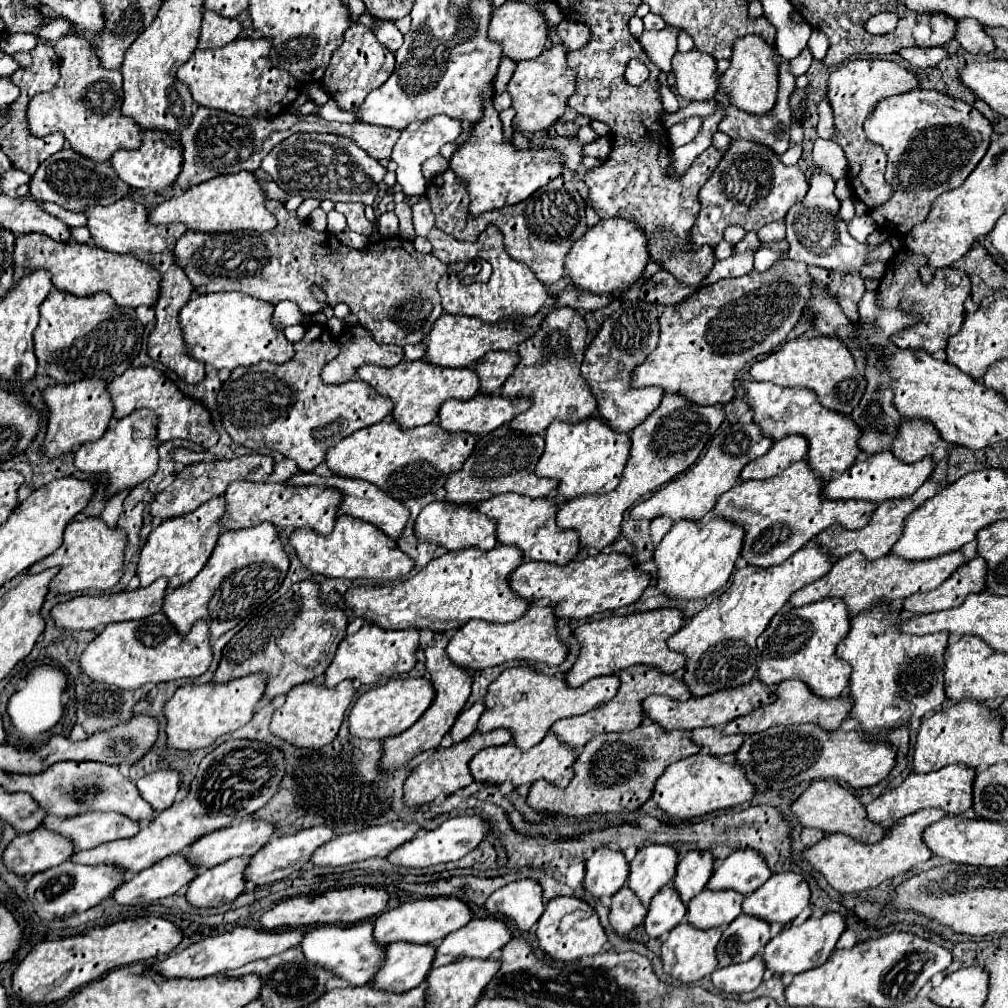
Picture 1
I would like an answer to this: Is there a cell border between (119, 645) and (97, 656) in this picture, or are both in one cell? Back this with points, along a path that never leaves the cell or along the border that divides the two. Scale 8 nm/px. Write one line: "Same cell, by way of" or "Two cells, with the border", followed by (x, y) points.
Same cell, by way of (106, 645)

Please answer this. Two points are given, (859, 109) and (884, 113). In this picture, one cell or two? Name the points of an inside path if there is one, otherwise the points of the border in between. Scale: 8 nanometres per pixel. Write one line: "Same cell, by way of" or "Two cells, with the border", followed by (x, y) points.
Two cells, with the border (870, 139), (866, 136), (864, 124), (870, 117), (870, 114), (873, 114), (875, 107), (883, 99), (903, 93)

